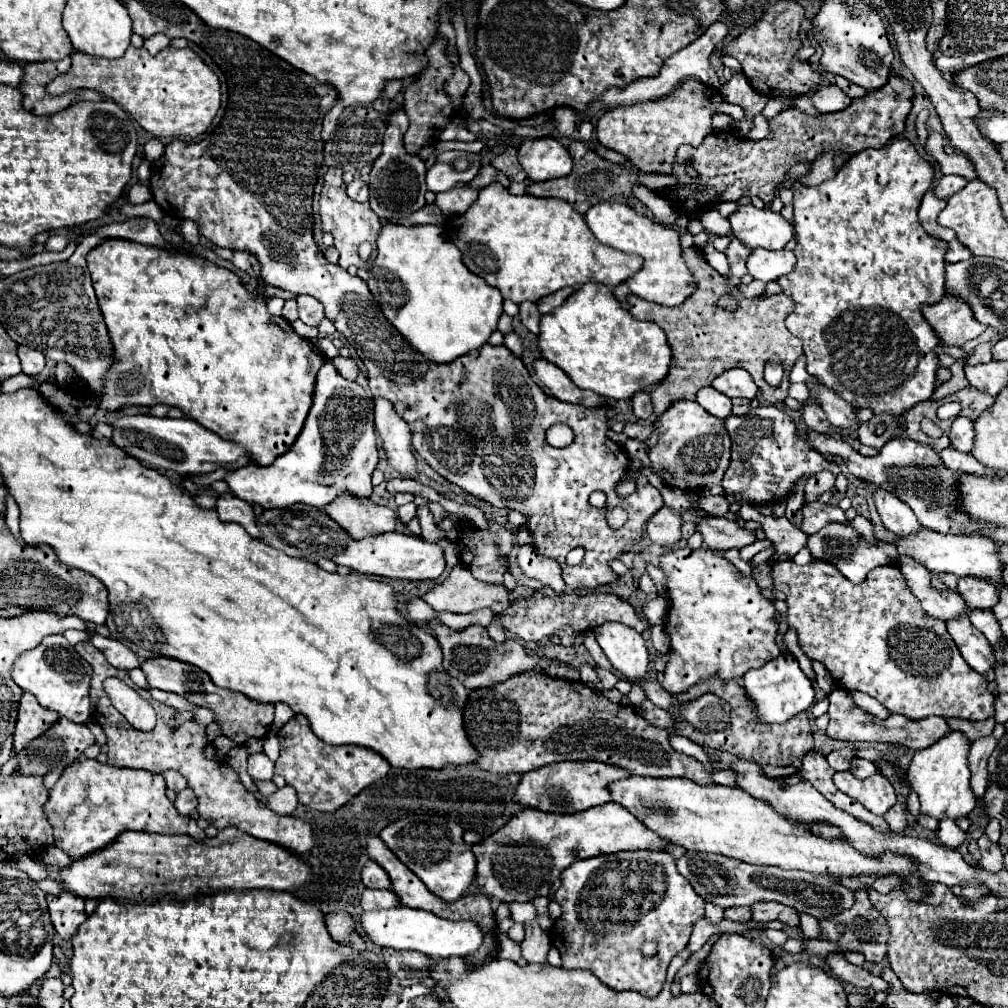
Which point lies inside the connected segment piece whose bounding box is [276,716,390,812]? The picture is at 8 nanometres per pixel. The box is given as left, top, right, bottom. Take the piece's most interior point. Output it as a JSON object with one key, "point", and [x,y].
{"point":[325,777]}

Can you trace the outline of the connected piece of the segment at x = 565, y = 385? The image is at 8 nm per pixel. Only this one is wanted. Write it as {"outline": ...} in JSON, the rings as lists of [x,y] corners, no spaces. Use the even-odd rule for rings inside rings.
{"outline":[[[536,360],[534,362],[534,370],[538,380],[552,392],[554,398],[562,400],[562,402],[570,402],[570,404],[580,404],[586,408],[602,408],[604,404],[608,404],[606,398],[600,398],[598,394],[580,390],[578,386],[572,386],[572,380],[556,366],[552,366],[550,362],[544,360]]]}

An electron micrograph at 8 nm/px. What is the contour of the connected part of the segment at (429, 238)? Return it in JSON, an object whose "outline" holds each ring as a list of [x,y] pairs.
{"outline":[[[384,224],[376,244],[378,254],[374,258],[374,266],[370,268],[368,288],[378,300],[384,316],[422,356],[440,364],[452,362],[454,358],[460,358],[470,350],[478,350],[490,338],[502,314],[502,294],[496,288],[490,288],[482,278],[478,278],[464,266],[460,250],[448,240],[446,232],[440,226]]]}

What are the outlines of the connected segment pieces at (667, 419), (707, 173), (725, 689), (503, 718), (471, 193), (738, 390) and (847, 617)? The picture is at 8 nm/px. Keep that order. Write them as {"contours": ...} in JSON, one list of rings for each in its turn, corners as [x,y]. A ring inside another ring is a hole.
{"contours":[[[[674,402],[652,422],[658,430],[658,444],[650,450],[652,472],[668,486],[698,490],[706,484],[720,484],[730,462],[730,438],[722,420],[712,418],[698,402]]],[[[892,72],[886,86],[852,100],[852,104],[842,112],[808,116],[798,108],[782,110],[776,118],[770,120],[772,138],[752,142],[740,140],[734,130],[718,130],[716,134],[710,134],[698,148],[684,146],[684,152],[676,158],[674,164],[674,176],[682,184],[664,190],[664,198],[680,212],[698,212],[700,208],[702,212],[706,212],[720,200],[740,200],[742,196],[758,196],[766,204],[770,204],[776,186],[784,180],[786,172],[796,162],[812,162],[824,150],[856,154],[866,148],[882,148],[884,144],[888,144],[892,138],[904,132],[906,118],[912,110],[912,98],[912,84]],[[686,162],[698,162],[700,178],[690,178],[686,174]]],[[[708,678],[704,682],[698,682],[696,686],[690,686],[686,692],[676,694],[672,708],[668,708],[668,714],[672,716],[672,728],[668,728],[670,734],[678,734],[684,736],[700,746],[708,746],[714,750],[726,750],[738,758],[752,758],[760,764],[760,768],[764,770],[764,774],[768,778],[786,778],[794,772],[800,770],[800,762],[804,758],[804,754],[814,746],[814,738],[812,738],[812,724],[806,712],[796,714],[794,718],[790,718],[784,724],[766,724],[760,722],[756,718],[756,706],[752,704],[752,700],[748,698],[748,694],[744,694],[746,690],[736,682],[736,680],[720,680],[720,678]],[[702,694],[716,694],[718,698],[722,698],[724,702],[728,702],[732,706],[732,720],[728,724],[728,728],[724,732],[712,732],[712,734],[704,734],[698,732],[692,724],[684,722],[680,716],[676,716],[678,706],[698,700]]],[[[542,670],[520,674],[492,688],[472,690],[468,706],[464,710],[464,728],[470,742],[480,752],[480,760],[476,764],[496,774],[512,774],[512,772],[526,774],[540,766],[546,766],[552,762],[564,762],[564,760],[598,760],[598,762],[626,768],[630,770],[630,774],[638,774],[638,776],[652,776],[652,778],[680,776],[700,786],[712,784],[708,770],[696,758],[672,750],[666,730],[650,726],[630,706],[614,704],[608,698],[604,698],[600,692],[588,686],[582,686],[582,682],[552,678]]],[[[460,186],[460,188],[452,188],[452,190],[446,190],[446,192],[436,194],[436,206],[438,206],[446,216],[464,214],[464,212],[472,206],[472,202],[474,202],[476,198],[478,198],[478,190]]],[[[740,368],[720,374],[720,378],[716,378],[712,382],[712,386],[728,398],[754,400],[756,394],[758,394],[758,386],[752,382],[752,376],[746,370],[740,370]]],[[[784,560],[774,562],[772,578],[774,588],[786,594],[788,624],[796,628],[802,650],[810,660],[818,660],[826,666],[836,686],[848,692],[864,692],[884,704],[892,714],[902,714],[910,720],[928,716],[986,720],[994,716],[994,694],[988,692],[988,680],[964,662],[946,624],[938,618],[930,618],[920,602],[912,598],[896,566],[870,570],[868,578],[856,586],[838,574],[834,566],[824,566],[824,562],[798,566],[792,560]]]]}

